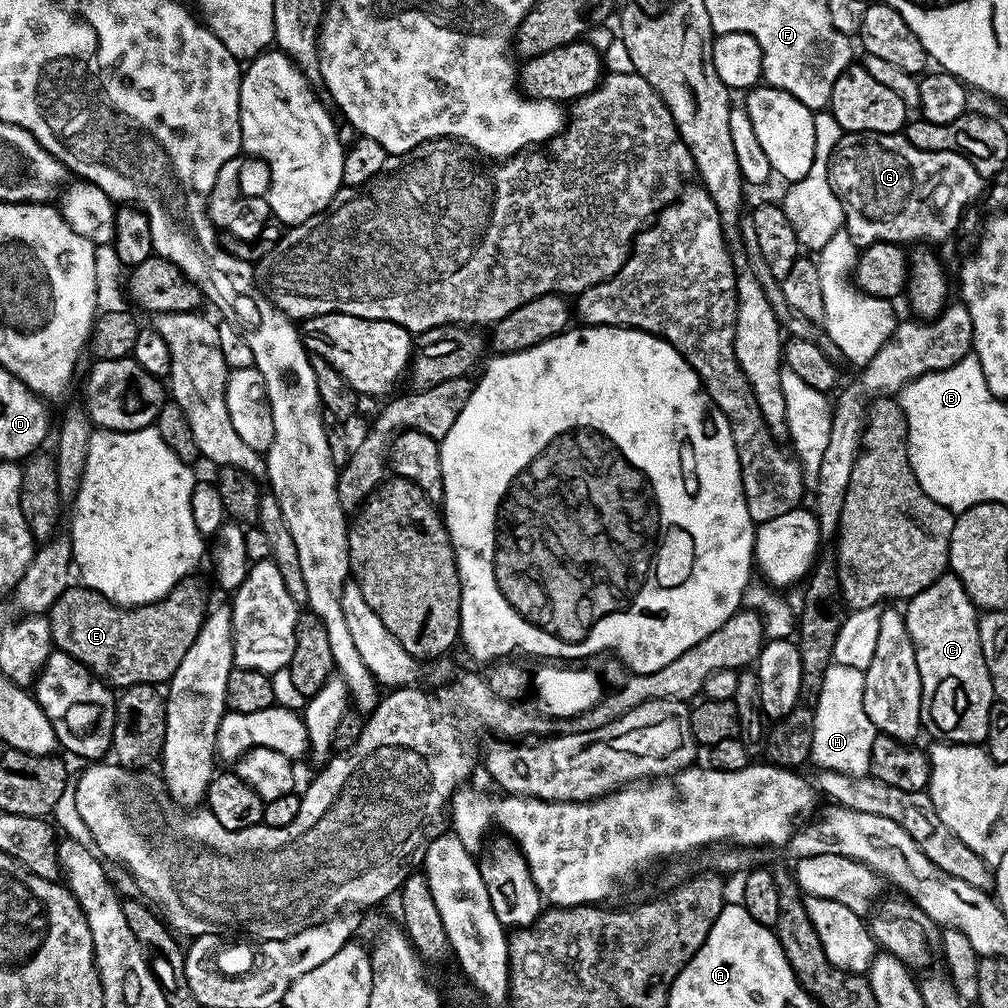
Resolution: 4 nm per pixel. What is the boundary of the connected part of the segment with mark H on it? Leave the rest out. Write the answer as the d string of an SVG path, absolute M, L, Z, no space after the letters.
M832 663L822 678L822 690L816 700L814 718L814 742L812 760L820 768L850 776L866 776L870 773L870 746L878 735L876 727L866 718L864 705L864 673L854 666Z

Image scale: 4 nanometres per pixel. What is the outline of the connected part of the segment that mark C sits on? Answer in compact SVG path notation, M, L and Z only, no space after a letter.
M953 574L939 576L933 584L926 586L926 590L907 601L904 621L914 642L918 674L922 682L922 708L927 723L929 720L944 735L941 737L947 743L983 745L988 738L994 697L990 686L990 670L986 670L986 658L982 658L982 642L978 642L978 609L967 596L962 582Z

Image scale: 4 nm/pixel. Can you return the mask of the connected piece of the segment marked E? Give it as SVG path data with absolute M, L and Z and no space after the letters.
M185 578L179 584L172 585L170 594L166 594L162 599L156 600L152 604L140 604L136 608L125 608L118 604L113 604L102 594L98 594L94 590L90 590L87 586L70 586L58 598L58 602L54 602L54 606L49 608L46 615L48 617L48 625L50 626L50 634L52 635L52 643L59 651L65 652L77 660L79 664L85 664L92 675L104 681L105 684L116 690L132 688L136 684L151 684L153 686L167 685L171 680L174 670L178 670L178 665L182 663L182 658L186 658L186 650L190 650L190 646L194 646L194 638L198 638L198 630L204 624L204 618L210 611L210 603L208 604L208 596L204 593L204 588L198 581L192 580L196 578Z

